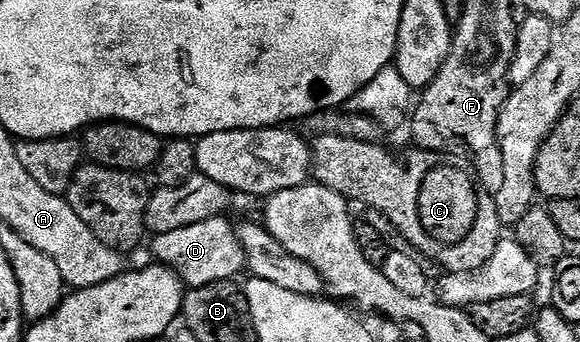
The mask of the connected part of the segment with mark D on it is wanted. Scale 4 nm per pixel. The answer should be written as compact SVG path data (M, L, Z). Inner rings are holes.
M226 216L193 223L193 227L177 227L177 231L160 233L154 238L151 253L156 262L166 265L183 280L184 286L196 289L209 283L229 281L244 272L247 256L239 242L236 226L227 222Z

